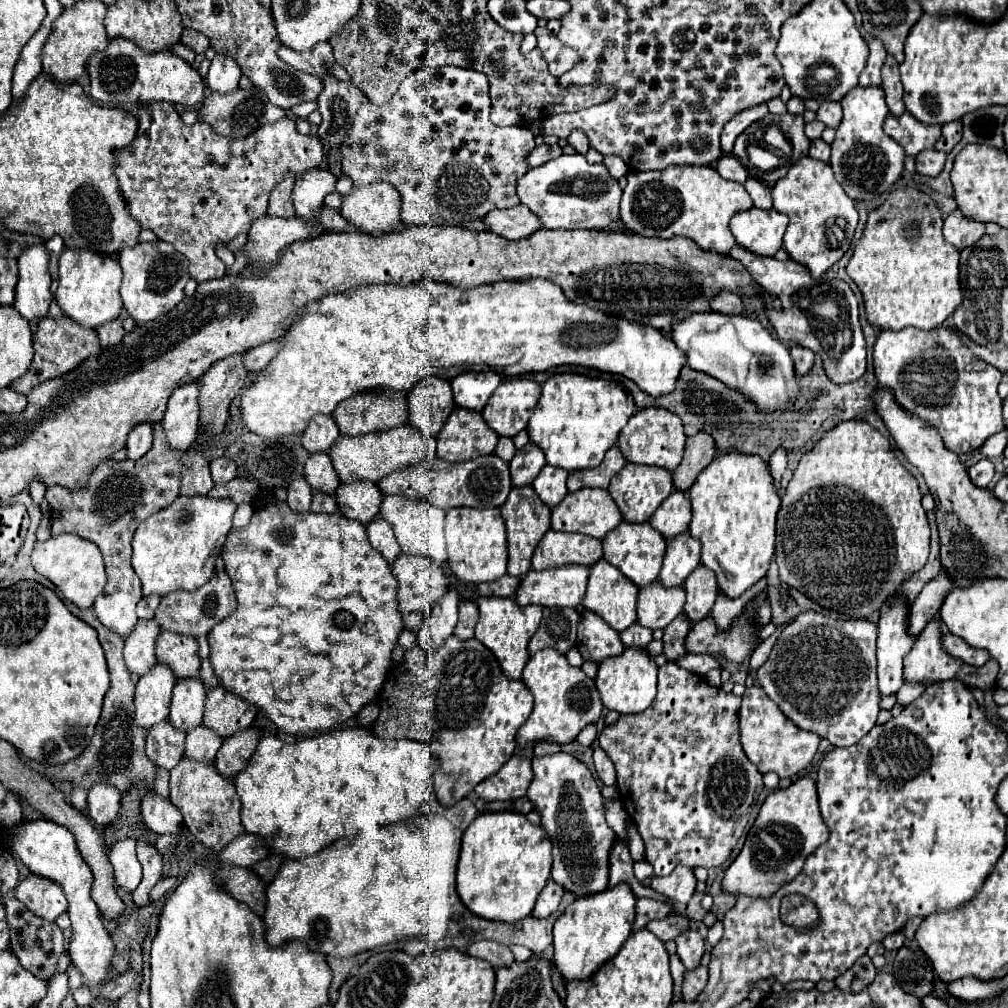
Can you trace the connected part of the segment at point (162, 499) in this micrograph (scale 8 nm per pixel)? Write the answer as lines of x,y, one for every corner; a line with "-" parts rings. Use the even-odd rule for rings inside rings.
154,423
154,443
152,449
138,461
102,461
90,475
90,483
80,491
70,491
62,487
50,487
46,491
46,501
50,503
52,513
52,535
74,533
86,541
92,541
100,547
108,583
104,593
98,595
94,603
96,617
110,631
128,637
138,623
136,605
142,599
140,579
130,567
132,555
132,535
136,527
148,519
152,513
164,509
180,495
180,471
184,451
174,451
166,441
162,423

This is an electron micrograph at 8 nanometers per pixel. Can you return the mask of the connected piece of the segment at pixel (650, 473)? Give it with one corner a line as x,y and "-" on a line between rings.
626,463
624,469
614,475
614,479
610,481
608,493
612,495
614,503
618,505
624,521
628,523
646,523
652,513
660,507
660,503
672,493
674,485
672,485
672,475
666,473
664,469
658,467
650,467
650,465
632,465

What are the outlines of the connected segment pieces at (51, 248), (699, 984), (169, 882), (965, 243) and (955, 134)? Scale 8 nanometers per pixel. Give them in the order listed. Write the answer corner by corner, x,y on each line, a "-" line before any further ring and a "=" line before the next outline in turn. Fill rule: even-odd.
54,235
52,239
48,239
46,241
46,249
50,253
50,273
52,273
52,279
58,279
58,257
64,251
62,237
60,235
=
704,965
696,967
694,971
686,971
684,987
682,987
684,999
694,1001
702,993
702,987
706,987
706,983
708,983
708,969
=
166,877
166,879
162,879
154,889
152,889
152,901
158,901
162,895
166,895
170,889
174,889
176,887
176,881
174,881
174,877
=
958,209
944,219
944,237
958,251
974,245
984,235
984,225
966,219
=
948,123
946,127
942,127
942,137
938,139
938,143
934,145
934,149
950,153
952,147
962,139
962,123

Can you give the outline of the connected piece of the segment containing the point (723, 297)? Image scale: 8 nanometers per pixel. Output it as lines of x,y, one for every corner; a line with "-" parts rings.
720,291
714,299
710,299
710,311
714,313
722,313
722,315
742,315
744,307
742,307
742,297
738,293
726,293

